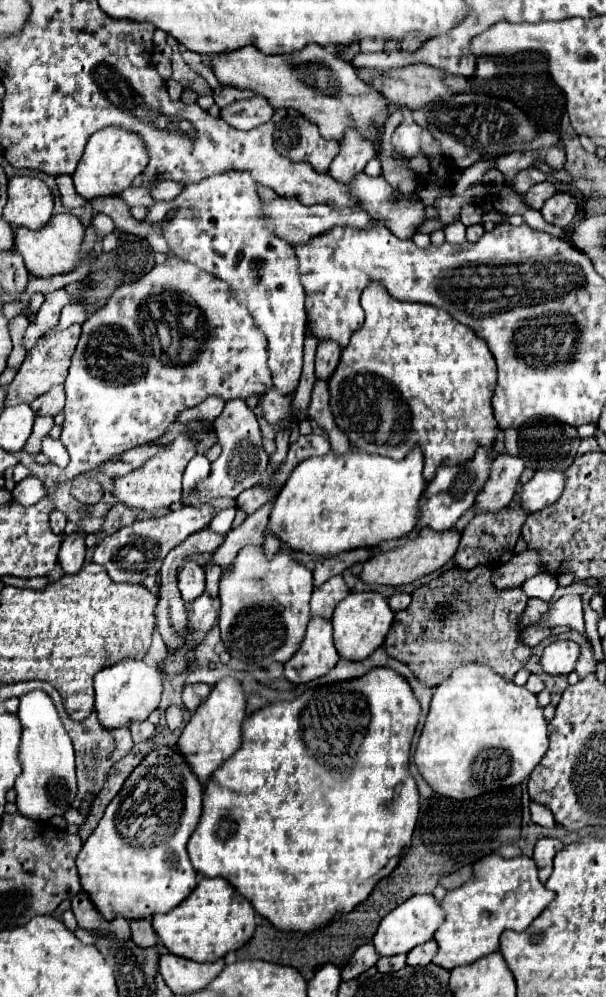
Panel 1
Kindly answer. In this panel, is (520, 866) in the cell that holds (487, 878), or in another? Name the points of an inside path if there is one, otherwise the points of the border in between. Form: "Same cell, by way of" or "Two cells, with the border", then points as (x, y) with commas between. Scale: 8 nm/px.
Same cell, by way of (495, 872)

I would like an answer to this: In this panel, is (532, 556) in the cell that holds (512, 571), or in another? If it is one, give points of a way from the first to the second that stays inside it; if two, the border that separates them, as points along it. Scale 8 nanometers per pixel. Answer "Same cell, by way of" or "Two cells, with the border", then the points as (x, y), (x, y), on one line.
Same cell, by way of (517, 565)

